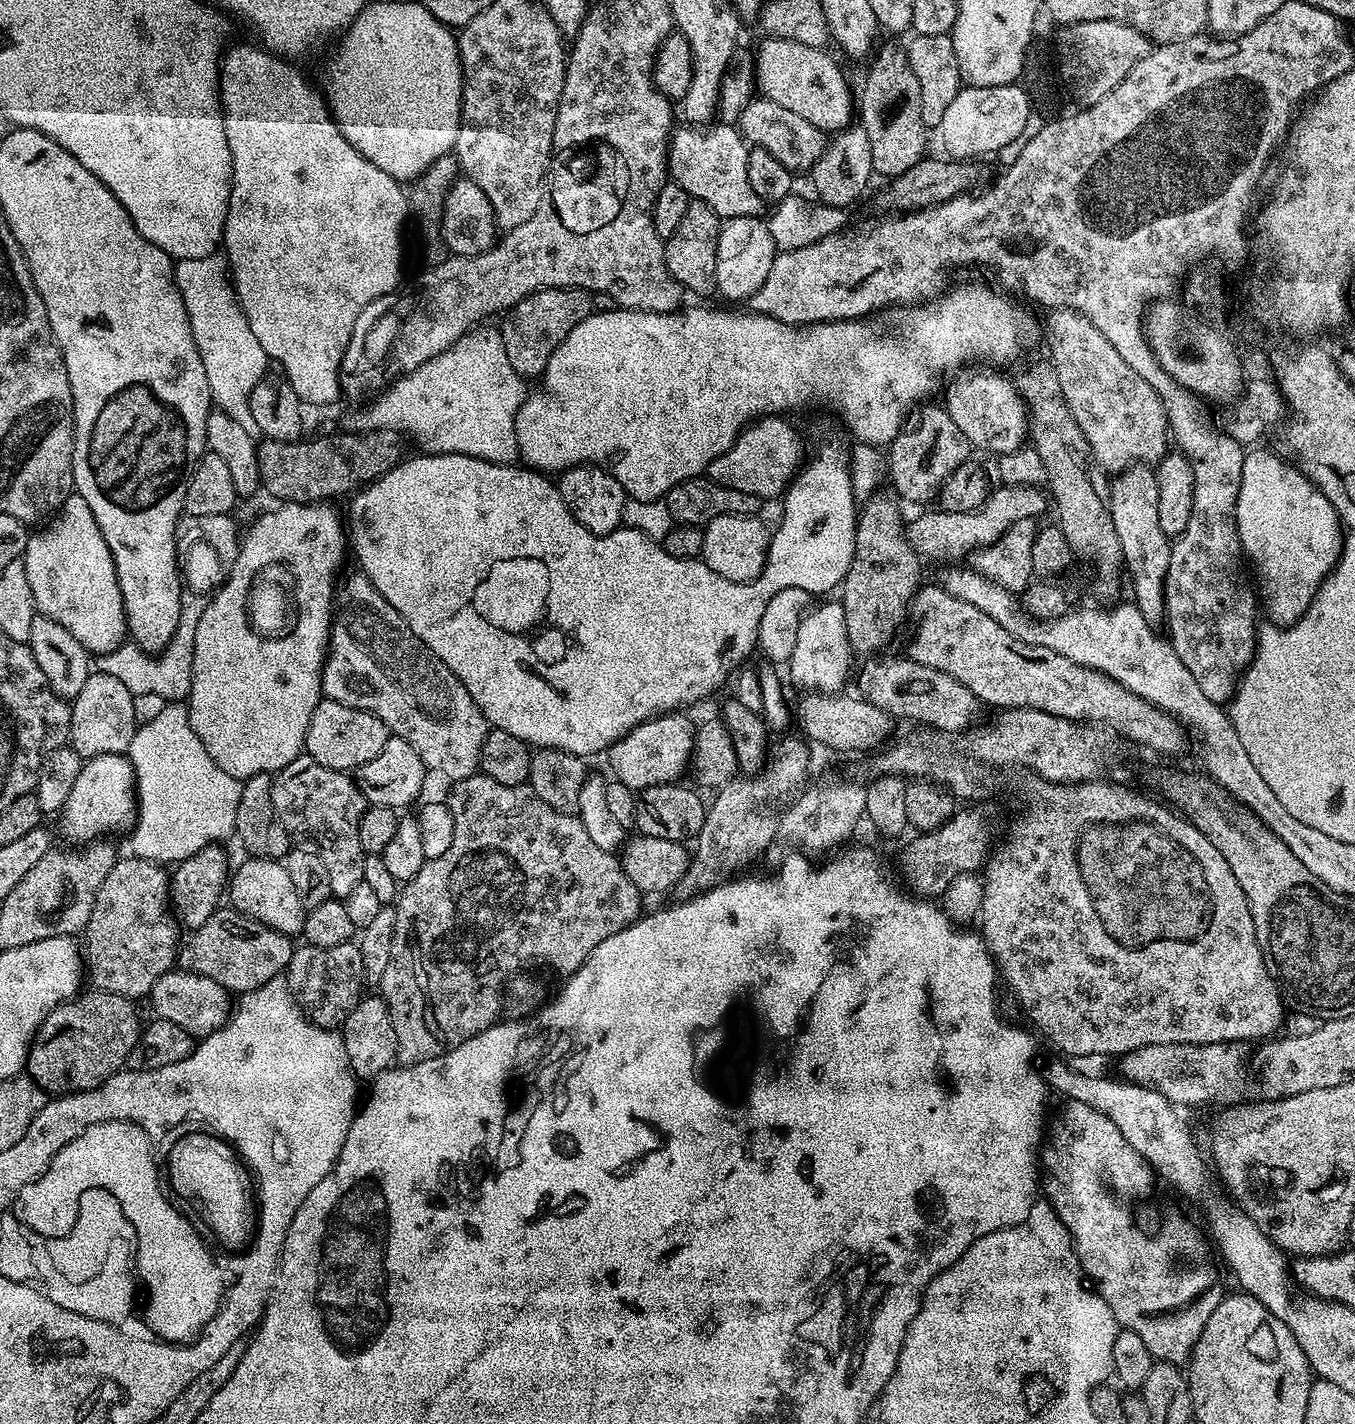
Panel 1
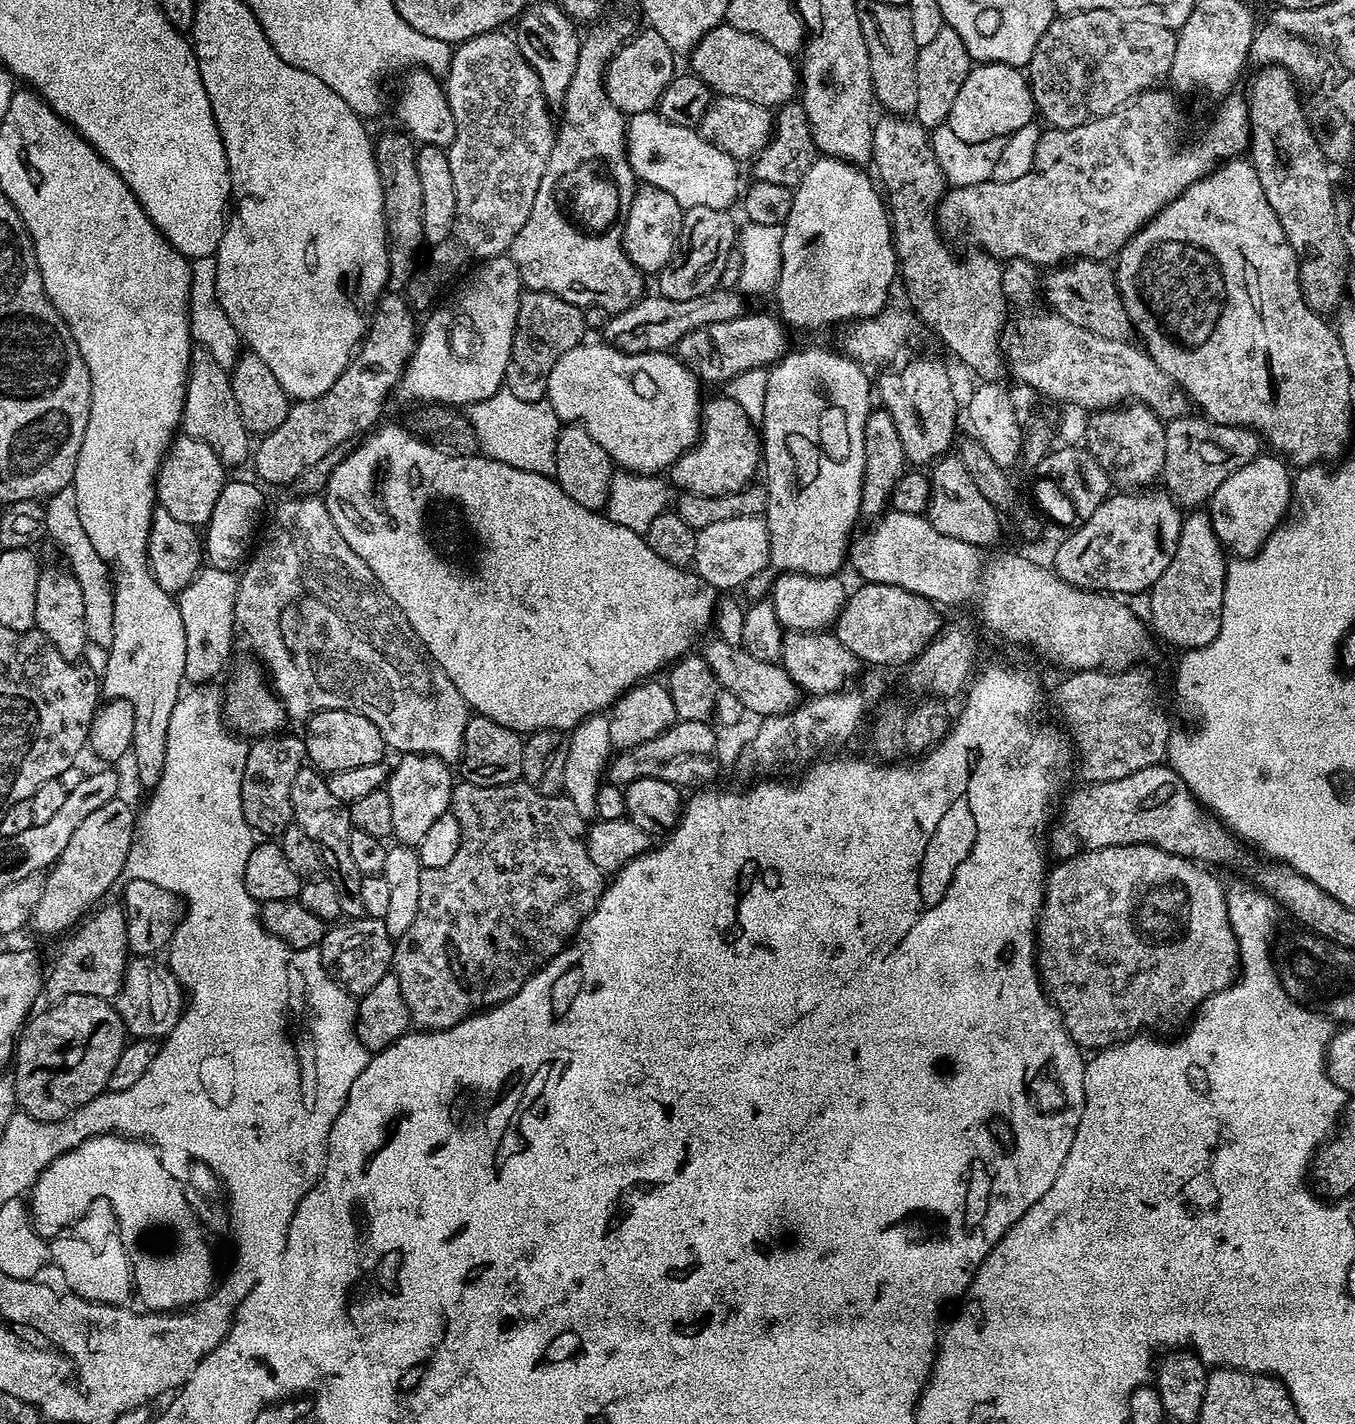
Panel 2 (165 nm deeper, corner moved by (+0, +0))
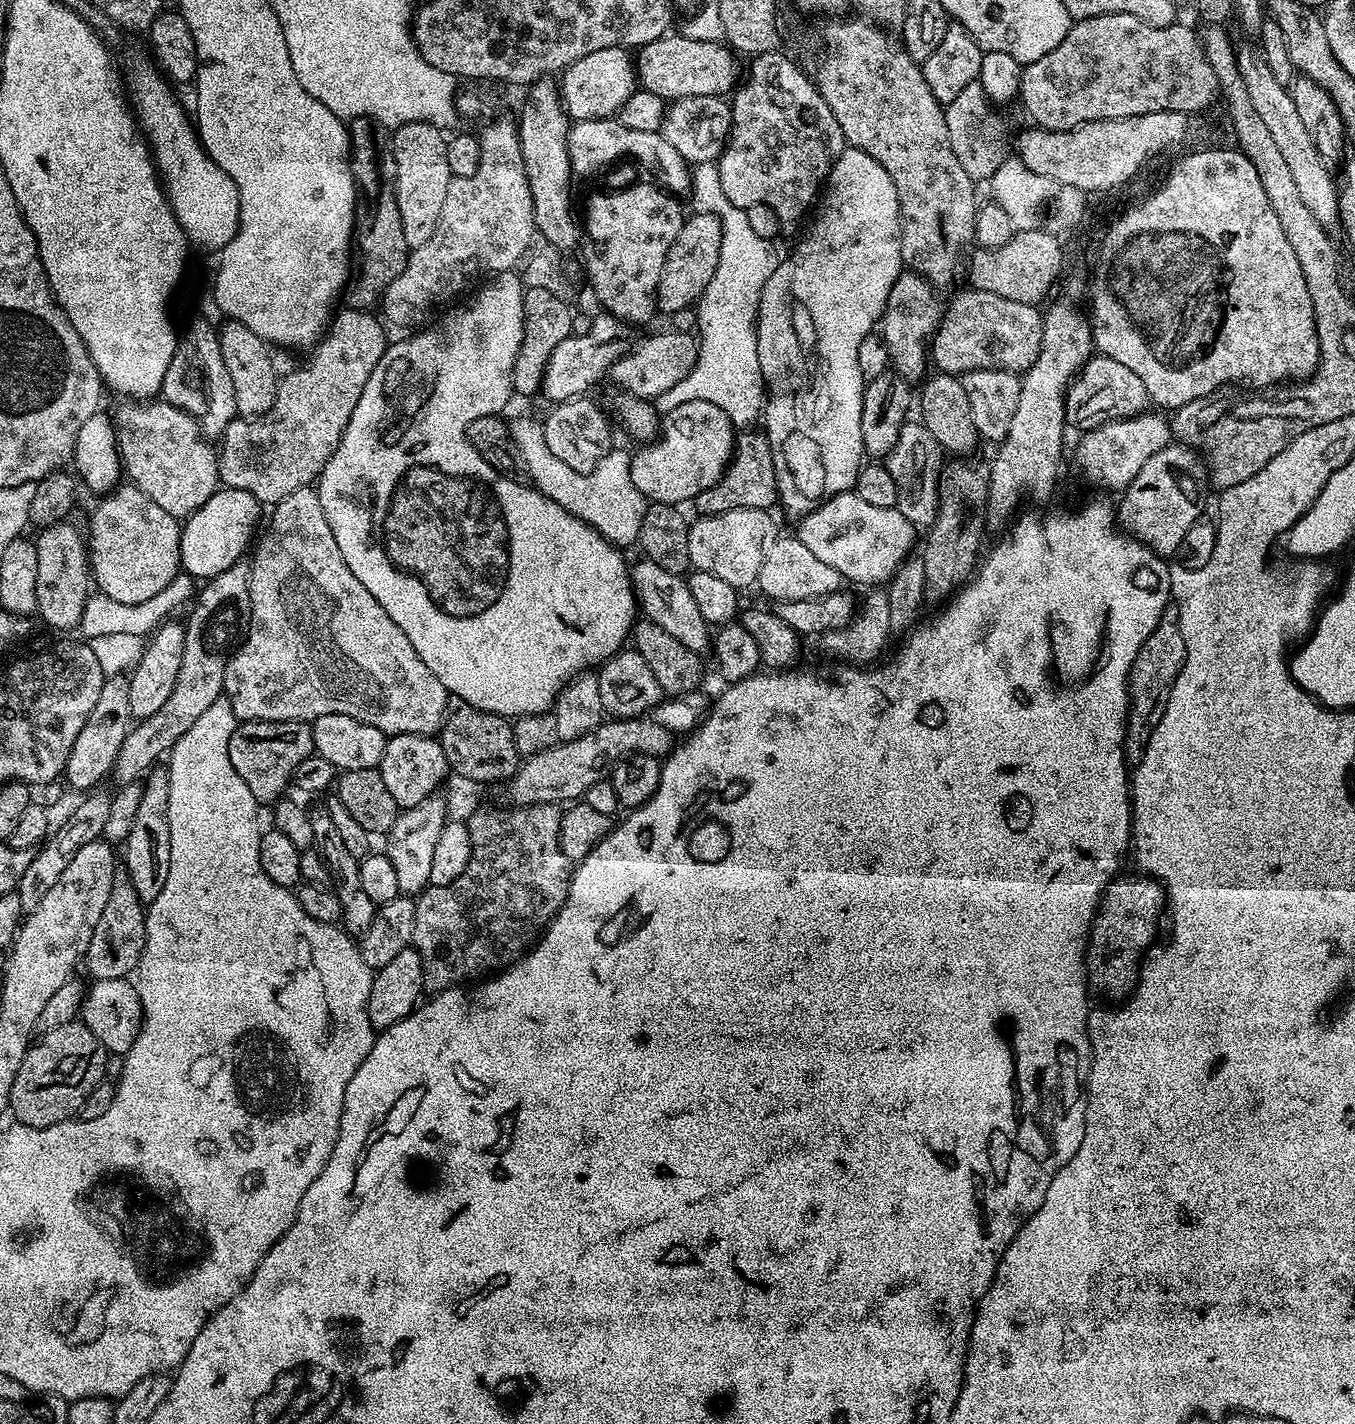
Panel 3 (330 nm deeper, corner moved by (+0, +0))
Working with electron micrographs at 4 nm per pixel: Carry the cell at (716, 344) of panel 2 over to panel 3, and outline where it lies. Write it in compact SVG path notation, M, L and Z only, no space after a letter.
M691 331L688 332L660 332L657 336L646 337L641 344L639 341L622 359L612 364L610 380L612 376L621 393L639 396L641 400L651 401L652 396L671 393L672 388L678 386L678 382L696 365L698 340Z

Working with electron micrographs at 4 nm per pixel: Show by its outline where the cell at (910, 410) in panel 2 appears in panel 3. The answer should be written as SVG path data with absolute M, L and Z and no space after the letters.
M911 270L901 271L894 286L890 286L888 305L878 328L884 331L884 344L892 359L891 367L909 382L919 381L925 375L924 367L930 364L930 348L926 342L931 341L936 333L942 315L942 304L936 301L936 296L937 289L932 287L931 282Z

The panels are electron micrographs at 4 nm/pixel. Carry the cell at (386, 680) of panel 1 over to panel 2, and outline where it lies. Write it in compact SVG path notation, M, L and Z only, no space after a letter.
M316 495L296 496L293 500L282 501L277 506L272 521L268 524L268 533L265 534L260 549L258 548L259 544L239 573L234 618L239 635L241 632L242 635L248 636L249 642L256 644L257 650L260 651L260 656L264 659L263 667L266 669L267 679L283 704L285 713L291 719L293 716L294 719L300 720L299 722L304 722L315 712L350 710L362 714L362 718L370 718L370 722L374 722L374 726L378 726L385 745L389 749L397 748L397 753L421 752L423 756L437 756L438 759L449 762L459 761L464 754L464 735L470 715L468 704L462 698L462 694L458 694L458 686L454 686L454 682L450 682L450 678L446 678L446 670L442 670L442 666L438 666L438 662L434 662L434 658L430 654L430 650L426 650L422 638L418 638L418 634L414 634L414 626L410 626L410 622L406 622L406 614L402 614L402 610L396 605L394 598L390 598L390 594L386 594L381 588L378 578L372 573L370 566L366 566L366 562L362 558L358 558L358 554L354 554L354 550L350 550L346 538L342 538L342 534L338 534L338 526L334 526L334 518L330 518L330 510L326 510L323 499Z

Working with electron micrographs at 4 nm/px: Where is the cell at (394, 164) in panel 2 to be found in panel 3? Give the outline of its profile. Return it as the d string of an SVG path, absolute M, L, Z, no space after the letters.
M356 118L351 121L350 135L352 137L352 176L358 185L358 207L354 217L354 244L360 253L354 256L354 275L346 288L346 304L350 308L361 310L372 310L381 303L384 291L402 274L402 270L408 261L410 251L406 242L406 234L402 234L402 218L398 214L398 202L396 201L396 190L394 187L394 161L389 149L372 133L373 125L363 118Z

